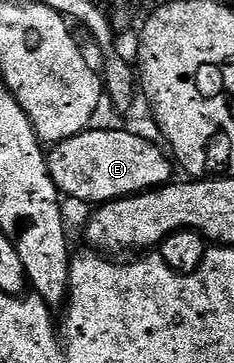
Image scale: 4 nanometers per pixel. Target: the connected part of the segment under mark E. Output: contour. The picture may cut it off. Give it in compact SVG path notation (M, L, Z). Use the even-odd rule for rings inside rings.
M125 127L97 128L78 131L58 140L54 144L57 146L48 150L49 174L66 198L108 203L118 197L131 197L151 189L159 189L174 180L174 162L160 144L143 139L139 135L131 135Z

